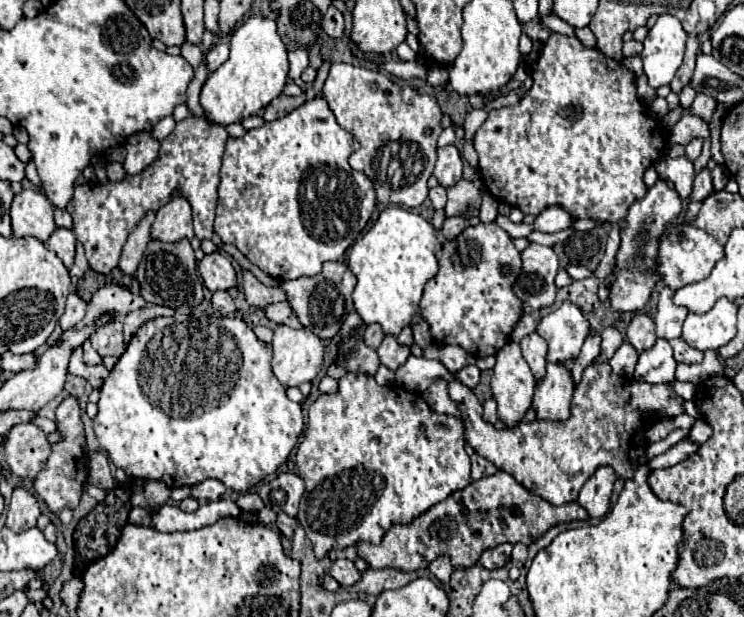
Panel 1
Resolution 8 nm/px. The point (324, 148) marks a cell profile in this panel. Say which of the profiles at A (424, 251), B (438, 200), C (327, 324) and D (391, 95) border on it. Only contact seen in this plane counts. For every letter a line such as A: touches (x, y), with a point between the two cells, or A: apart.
A: touches (351, 245)
B: apart
C: touches (316, 274)
D: touches (355, 147)

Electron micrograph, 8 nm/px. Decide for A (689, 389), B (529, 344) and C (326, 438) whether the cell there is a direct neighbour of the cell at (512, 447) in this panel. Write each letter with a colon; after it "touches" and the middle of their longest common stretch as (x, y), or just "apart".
A: touches (676, 392)
B: apart
C: touches (463, 430)

